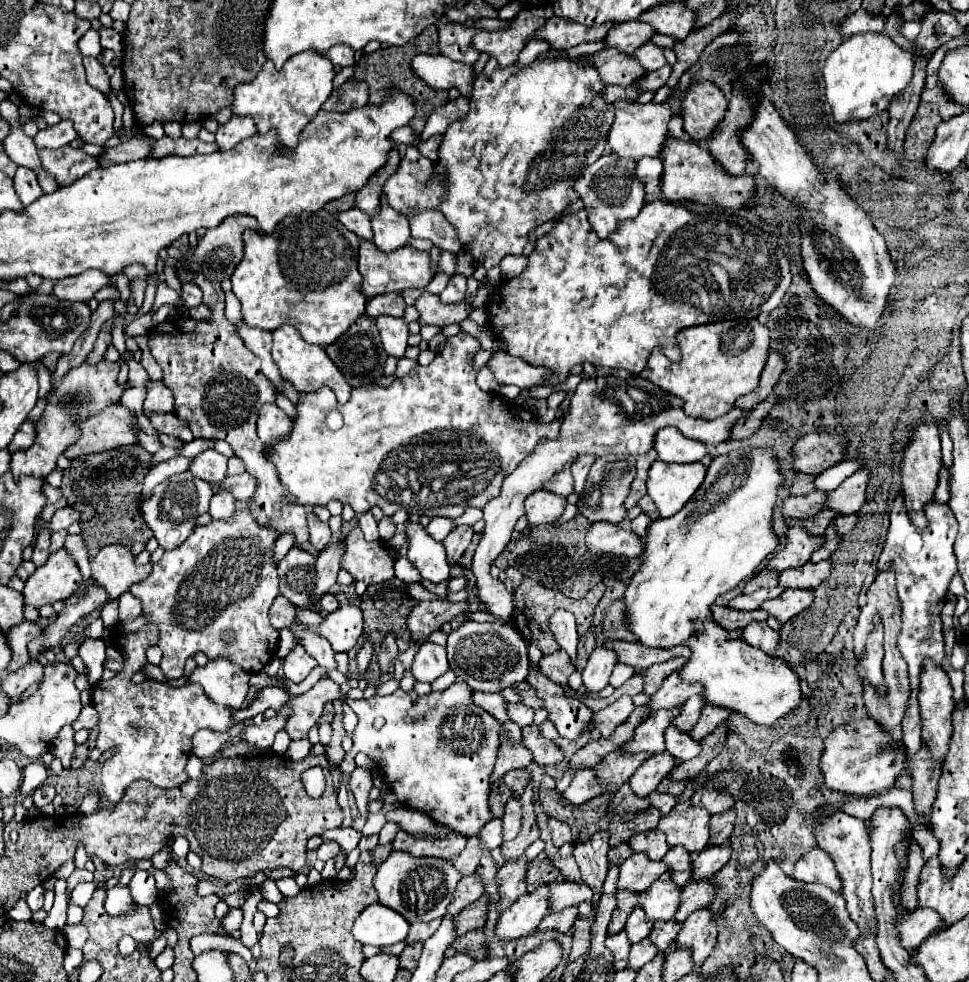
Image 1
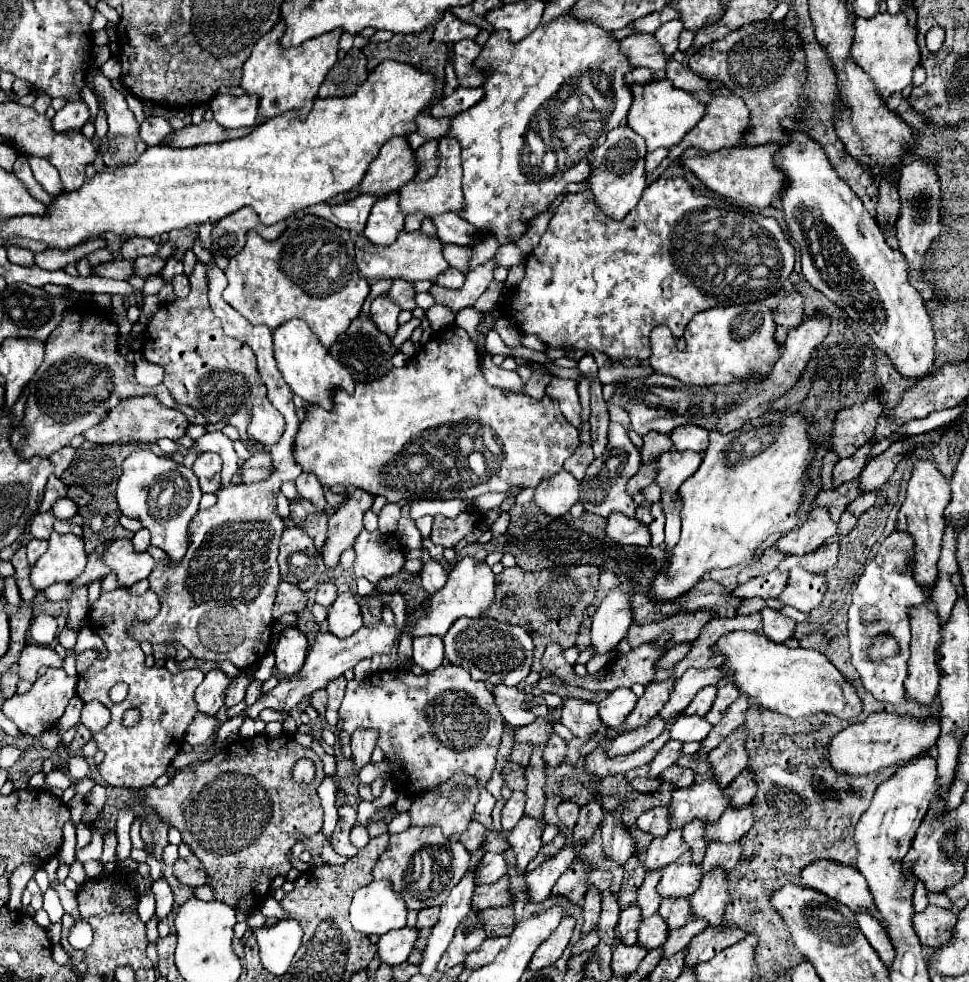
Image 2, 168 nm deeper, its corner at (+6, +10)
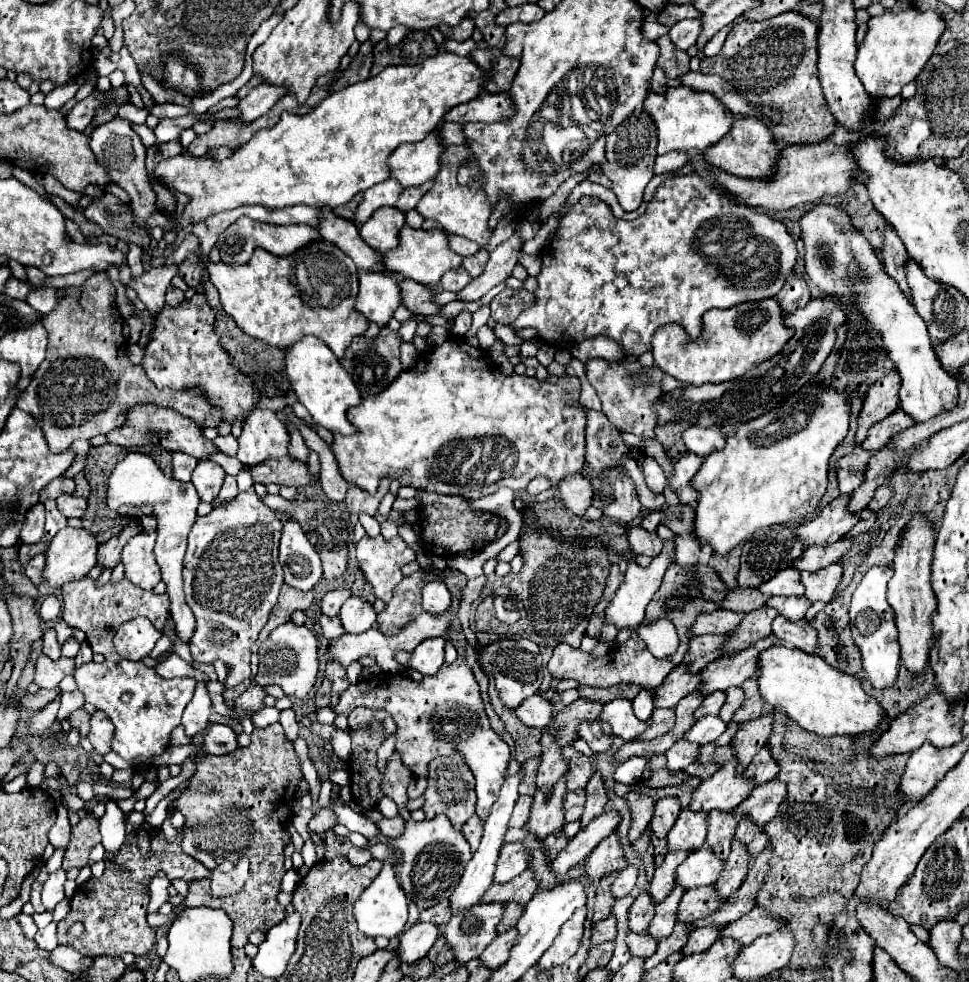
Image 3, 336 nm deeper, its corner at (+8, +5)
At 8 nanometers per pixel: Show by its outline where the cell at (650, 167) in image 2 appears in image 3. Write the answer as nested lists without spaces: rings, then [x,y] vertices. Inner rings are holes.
[[[666,153],[666,155],[658,155],[656,157],[656,175],[660,173],[668,173],[668,171],[676,171],[680,167],[684,167],[688,163],[688,155],[686,153]]]

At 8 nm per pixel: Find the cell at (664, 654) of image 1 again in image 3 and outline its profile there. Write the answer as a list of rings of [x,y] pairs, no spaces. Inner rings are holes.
[[[718,611],[718,613],[706,613],[694,621],[694,635],[704,635],[704,633],[718,633],[718,635],[728,635],[732,633],[740,621],[744,619],[744,613],[734,613],[734,611]]]

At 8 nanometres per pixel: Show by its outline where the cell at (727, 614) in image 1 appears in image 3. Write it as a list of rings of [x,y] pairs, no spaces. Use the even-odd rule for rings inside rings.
[[[770,597],[766,607],[774,607],[780,615],[786,617],[789,621],[800,621],[804,619],[808,607],[812,603],[806,597]]]

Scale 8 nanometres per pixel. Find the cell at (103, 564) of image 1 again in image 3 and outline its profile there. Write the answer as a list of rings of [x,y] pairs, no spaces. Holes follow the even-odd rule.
[[[142,533],[130,539],[122,551],[122,563],[126,567],[126,577],[142,589],[154,589],[160,581],[160,567],[154,557],[156,533]]]

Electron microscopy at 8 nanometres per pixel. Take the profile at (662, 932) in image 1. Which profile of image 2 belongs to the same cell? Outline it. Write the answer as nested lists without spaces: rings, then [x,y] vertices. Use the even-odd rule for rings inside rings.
[[[662,900],[658,914],[668,924],[668,930],[676,930],[692,920],[692,912],[688,912],[688,900]]]

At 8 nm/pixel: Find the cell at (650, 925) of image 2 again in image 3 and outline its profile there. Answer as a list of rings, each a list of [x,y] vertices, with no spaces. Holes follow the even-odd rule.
[[[676,885],[672,891],[670,891],[670,895],[662,901],[662,903],[658,903],[656,905],[656,915],[654,915],[654,919],[652,919],[652,923],[650,923],[650,927],[648,927],[648,933],[654,937],[654,939],[664,939],[664,937],[668,937],[670,933],[672,933],[672,927],[674,927],[674,923],[678,921],[676,919],[676,915],[678,915],[678,905],[680,905],[680,899],[682,899],[682,895],[684,895],[684,887],[682,885]]]

